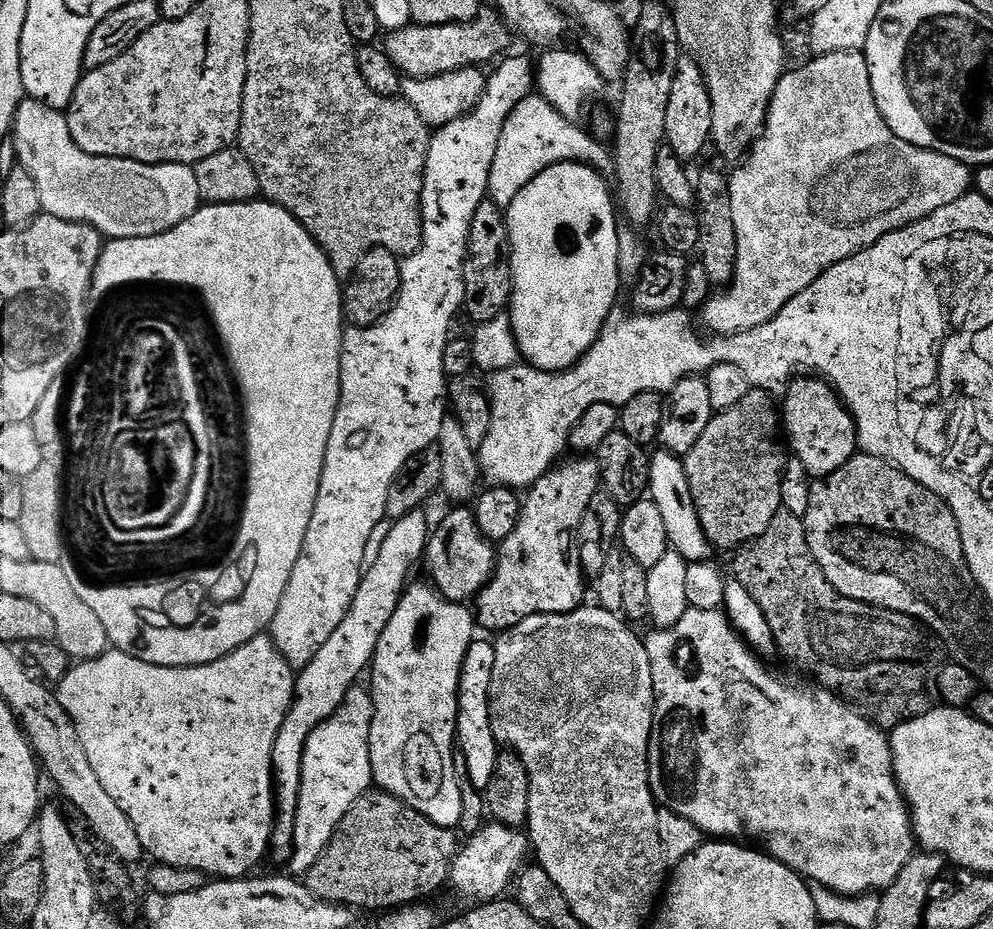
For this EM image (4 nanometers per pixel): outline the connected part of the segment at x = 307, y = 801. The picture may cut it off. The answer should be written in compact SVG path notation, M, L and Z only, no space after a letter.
M357 686L350 689L342 706L322 722L306 738L306 750L302 754L302 790L298 798L298 814L294 822L294 846L292 856L286 861L286 868L293 877L307 877L308 872L318 862L318 858L326 850L326 846L334 838L342 818L346 818L346 810L358 802L362 793L373 787L372 767L370 766L370 726L374 718L374 702L372 693L367 687Z

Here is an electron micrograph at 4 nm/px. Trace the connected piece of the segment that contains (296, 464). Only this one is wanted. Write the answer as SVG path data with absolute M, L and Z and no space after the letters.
M257 198L245 204L204 204L194 215L186 218L186 222L174 226L174 230L166 230L150 238L112 240L112 248L104 252L104 260L100 260L100 272L96 272L96 292L104 292L104 288L112 288L112 284L120 284L120 280L152 280L152 276L160 276L160 280L196 284L196 288L204 288L205 298L212 300L214 315L216 320L220 320L222 338L228 340L232 360L236 360L236 373L239 380L244 380L248 433L252 435L252 501L246 502L244 532L240 532L240 544L236 544L236 556L232 556L232 560L228 560L228 565L222 566L220 572L198 574L195 582L178 584L173 592L167 592L164 588L159 590L123 588L116 592L92 592L92 588L84 588L82 602L86 602L86 606L90 606L94 614L98 614L102 626L106 626L108 642L113 649L130 654L142 662L150 662L154 666L197 668L226 658L234 650L249 644L256 636L269 631L274 614L278 614L278 602L282 602L282 594L286 594L286 582L290 582L290 574L294 574L298 554L302 554L302 546L306 542L306 530L314 514L314 502L318 498L326 446L330 442L330 430L334 426L340 401L340 355L346 331L344 297L341 277L336 275L334 266L328 261L328 255L320 249L318 242L314 242L314 238L302 227L298 218L294 218L294 214L263 198Z

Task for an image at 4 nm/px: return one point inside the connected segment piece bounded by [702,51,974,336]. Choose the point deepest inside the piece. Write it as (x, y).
(827, 178)

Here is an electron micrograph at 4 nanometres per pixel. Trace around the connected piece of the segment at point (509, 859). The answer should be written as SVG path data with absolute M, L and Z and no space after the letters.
M495 822L485 823L476 835L469 839L468 845L461 847L456 853L456 859L452 862L452 874L450 877L451 887L456 887L464 896L477 896L477 901L491 902L499 900L505 895L504 892L513 887L518 873L525 867L526 861L530 856L530 841L523 831L519 828L511 827L507 824L497 824Z

